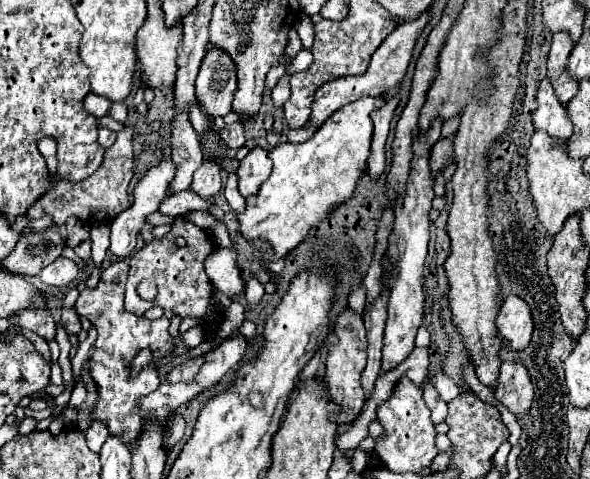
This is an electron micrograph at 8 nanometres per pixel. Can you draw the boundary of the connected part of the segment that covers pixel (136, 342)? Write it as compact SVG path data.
M116 260L112 262L102 274L100 282L94 290L86 290L84 294L78 296L76 300L76 312L86 316L92 324L96 324L98 338L96 338L96 348L94 354L88 360L88 368L96 384L100 386L100 398L98 404L92 412L92 420L102 420L110 434L122 436L122 440L132 446L132 442L140 434L140 412L136 400L140 396L150 394L152 390L158 388L160 378L156 368L146 366L136 380L128 380L128 368L130 360L142 350L142 348L152 348L154 358L162 358L164 354L172 352L172 338L168 336L168 318L160 320L148 320L146 316L136 316L132 312L124 310L124 286L126 286L126 276L128 276L128 262Z

